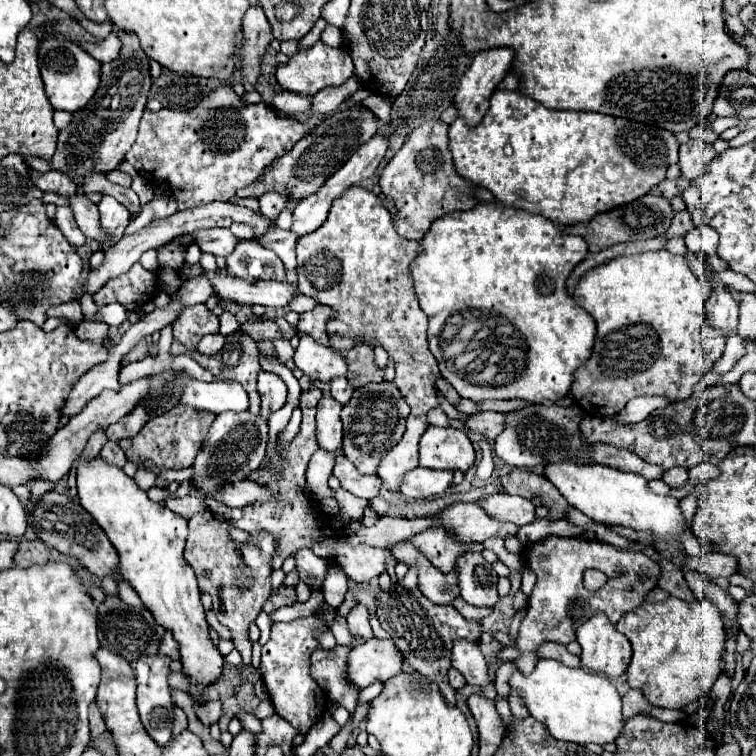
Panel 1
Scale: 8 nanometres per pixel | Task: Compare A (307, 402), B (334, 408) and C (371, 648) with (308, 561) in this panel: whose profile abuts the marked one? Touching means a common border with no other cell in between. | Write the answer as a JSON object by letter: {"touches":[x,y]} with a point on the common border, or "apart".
{"A":{"touches":[314,553]},"B":"apart","C":"apart"}

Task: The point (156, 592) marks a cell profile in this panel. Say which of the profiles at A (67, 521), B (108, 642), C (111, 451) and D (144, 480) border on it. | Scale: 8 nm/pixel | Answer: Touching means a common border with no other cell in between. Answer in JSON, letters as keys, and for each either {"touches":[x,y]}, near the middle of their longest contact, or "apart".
{"A":{"touches":[106,536]},"B":{"touches":[154,617]},"C":{"touches":[110,461]},"D":{"touches":[139,485]}}

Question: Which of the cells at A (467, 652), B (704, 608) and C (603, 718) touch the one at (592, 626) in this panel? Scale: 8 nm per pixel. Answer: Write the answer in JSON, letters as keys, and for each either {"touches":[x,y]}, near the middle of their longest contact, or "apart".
{"A":"apart","B":{"touches":[630,645]},"C":{"touches":[598,672]}}

